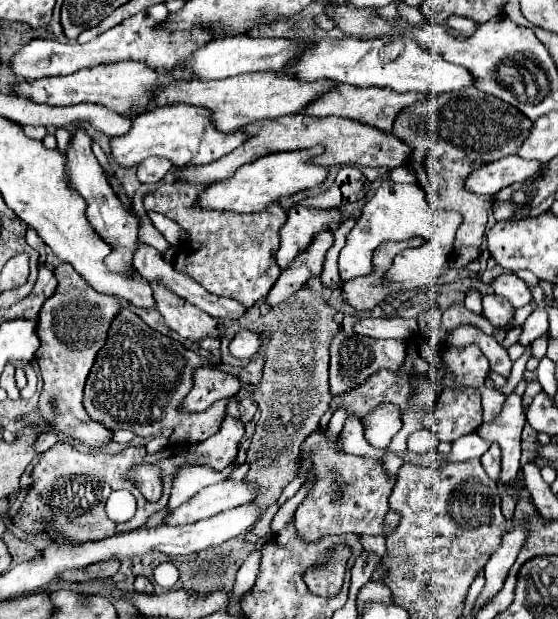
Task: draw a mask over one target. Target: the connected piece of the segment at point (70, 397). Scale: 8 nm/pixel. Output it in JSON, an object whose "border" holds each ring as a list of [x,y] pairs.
{"border":[[[70,263],[58,265],[54,275],[58,279],[58,287],[54,295],[44,301],[38,315],[38,335],[42,345],[36,351],[36,361],[44,379],[38,409],[42,417],[52,423],[52,429],[56,433],[62,433],[78,443],[84,441],[82,445],[94,451],[110,445],[114,431],[102,427],[86,415],[82,407],[82,391],[94,357],[106,341],[108,327],[114,315],[120,311],[120,301],[106,293],[98,293],[80,277],[80,273]]]}

